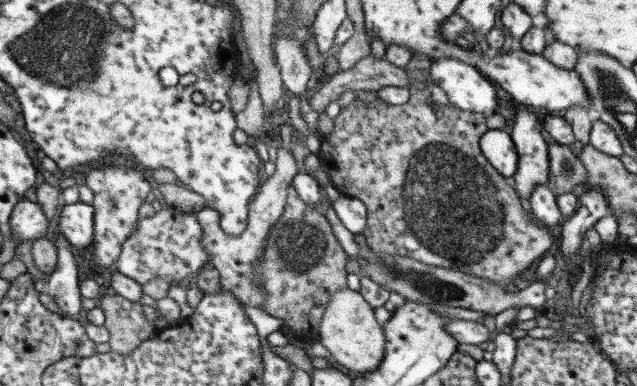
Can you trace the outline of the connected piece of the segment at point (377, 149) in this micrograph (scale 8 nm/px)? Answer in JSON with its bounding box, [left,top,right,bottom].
[316,83,552,288]

